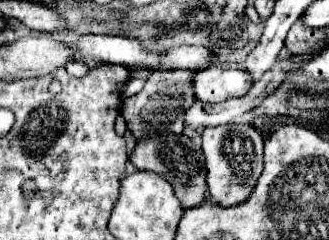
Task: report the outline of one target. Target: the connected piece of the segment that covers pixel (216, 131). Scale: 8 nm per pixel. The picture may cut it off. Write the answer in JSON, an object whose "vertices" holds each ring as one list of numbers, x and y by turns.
{"vertices":[[225,124,219,128,205,128,203,154,211,198,219,206,235,206,245,202,263,172,263,136,253,126,241,128,237,124]]}

